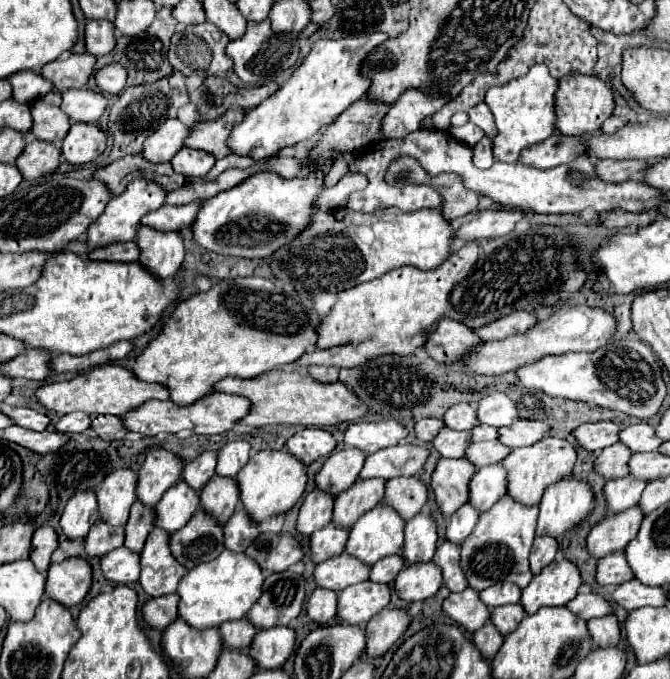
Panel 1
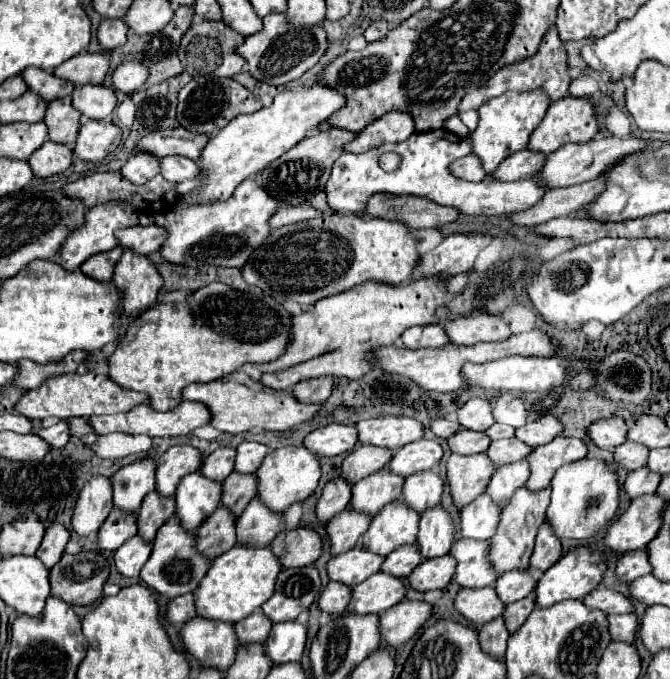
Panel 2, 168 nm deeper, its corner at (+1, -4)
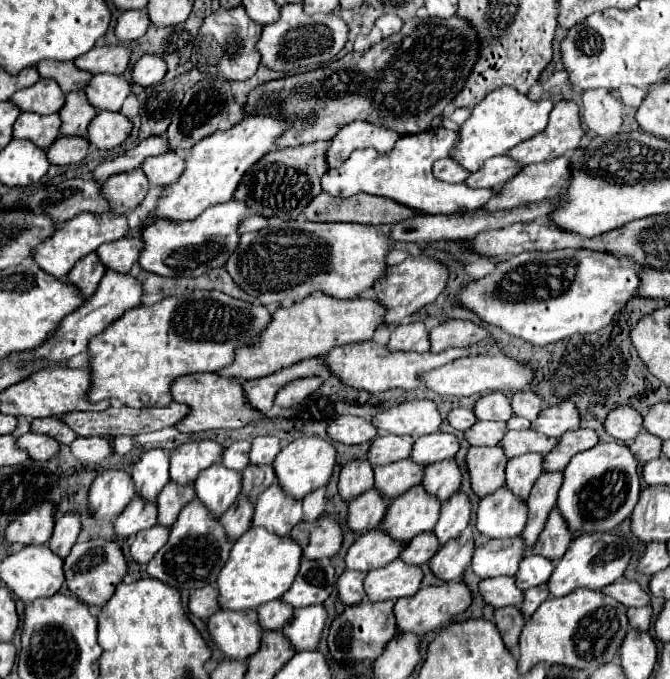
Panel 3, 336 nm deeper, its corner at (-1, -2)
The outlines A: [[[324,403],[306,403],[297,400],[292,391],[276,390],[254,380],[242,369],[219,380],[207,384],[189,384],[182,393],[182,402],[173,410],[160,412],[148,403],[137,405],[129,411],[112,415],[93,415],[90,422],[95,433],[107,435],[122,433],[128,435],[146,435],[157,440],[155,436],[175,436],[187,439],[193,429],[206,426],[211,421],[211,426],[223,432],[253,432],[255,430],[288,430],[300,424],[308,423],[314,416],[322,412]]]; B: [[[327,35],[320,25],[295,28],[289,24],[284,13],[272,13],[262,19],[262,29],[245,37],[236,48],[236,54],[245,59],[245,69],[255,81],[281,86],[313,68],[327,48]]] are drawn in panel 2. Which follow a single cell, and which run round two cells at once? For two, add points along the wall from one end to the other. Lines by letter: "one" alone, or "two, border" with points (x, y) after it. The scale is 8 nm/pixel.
A: two, border (182, 400), (201, 401), (210, 412), (211, 420)
B: one

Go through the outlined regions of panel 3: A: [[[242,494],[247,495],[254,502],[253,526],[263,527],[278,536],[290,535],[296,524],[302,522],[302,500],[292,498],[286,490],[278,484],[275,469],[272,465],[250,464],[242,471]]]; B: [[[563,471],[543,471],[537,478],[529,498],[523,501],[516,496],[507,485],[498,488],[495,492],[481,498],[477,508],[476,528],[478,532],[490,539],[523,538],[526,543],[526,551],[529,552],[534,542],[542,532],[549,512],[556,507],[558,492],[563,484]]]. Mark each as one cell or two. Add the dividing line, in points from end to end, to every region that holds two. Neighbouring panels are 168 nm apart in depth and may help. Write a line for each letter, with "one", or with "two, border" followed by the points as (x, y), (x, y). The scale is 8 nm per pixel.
A: two, border (276, 481), (265, 489), (254, 502)
B: two, border (526, 501), (527, 519), (520, 536)

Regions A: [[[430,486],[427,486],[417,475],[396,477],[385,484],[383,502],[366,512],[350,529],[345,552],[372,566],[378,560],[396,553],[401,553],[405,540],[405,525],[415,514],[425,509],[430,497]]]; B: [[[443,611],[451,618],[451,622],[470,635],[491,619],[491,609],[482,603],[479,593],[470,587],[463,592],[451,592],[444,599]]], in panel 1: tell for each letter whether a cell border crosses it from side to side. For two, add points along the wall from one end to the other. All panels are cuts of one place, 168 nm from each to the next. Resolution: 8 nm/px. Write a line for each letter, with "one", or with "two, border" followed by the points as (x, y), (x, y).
A: two, border (383, 502), (393, 507), (405, 521)
B: one

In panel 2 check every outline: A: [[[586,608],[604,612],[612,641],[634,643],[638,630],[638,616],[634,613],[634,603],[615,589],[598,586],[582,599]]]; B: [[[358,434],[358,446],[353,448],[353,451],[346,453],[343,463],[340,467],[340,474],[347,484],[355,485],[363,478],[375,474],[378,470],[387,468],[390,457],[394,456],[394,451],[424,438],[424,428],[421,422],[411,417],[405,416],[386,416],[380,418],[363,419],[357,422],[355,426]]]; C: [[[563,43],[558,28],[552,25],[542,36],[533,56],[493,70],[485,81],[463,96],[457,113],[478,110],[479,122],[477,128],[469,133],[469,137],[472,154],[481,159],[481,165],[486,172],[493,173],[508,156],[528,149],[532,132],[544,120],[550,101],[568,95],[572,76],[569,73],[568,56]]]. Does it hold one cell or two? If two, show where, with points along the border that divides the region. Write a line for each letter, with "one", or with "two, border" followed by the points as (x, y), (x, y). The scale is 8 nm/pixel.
A: two, border (633, 612), (619, 614), (606, 615)
B: two, border (359, 444), (387, 447), (393, 451)
C: two, border (550, 100), (547, 92), (540, 87), (524, 91), (507, 90), (491, 97), (478, 109)

